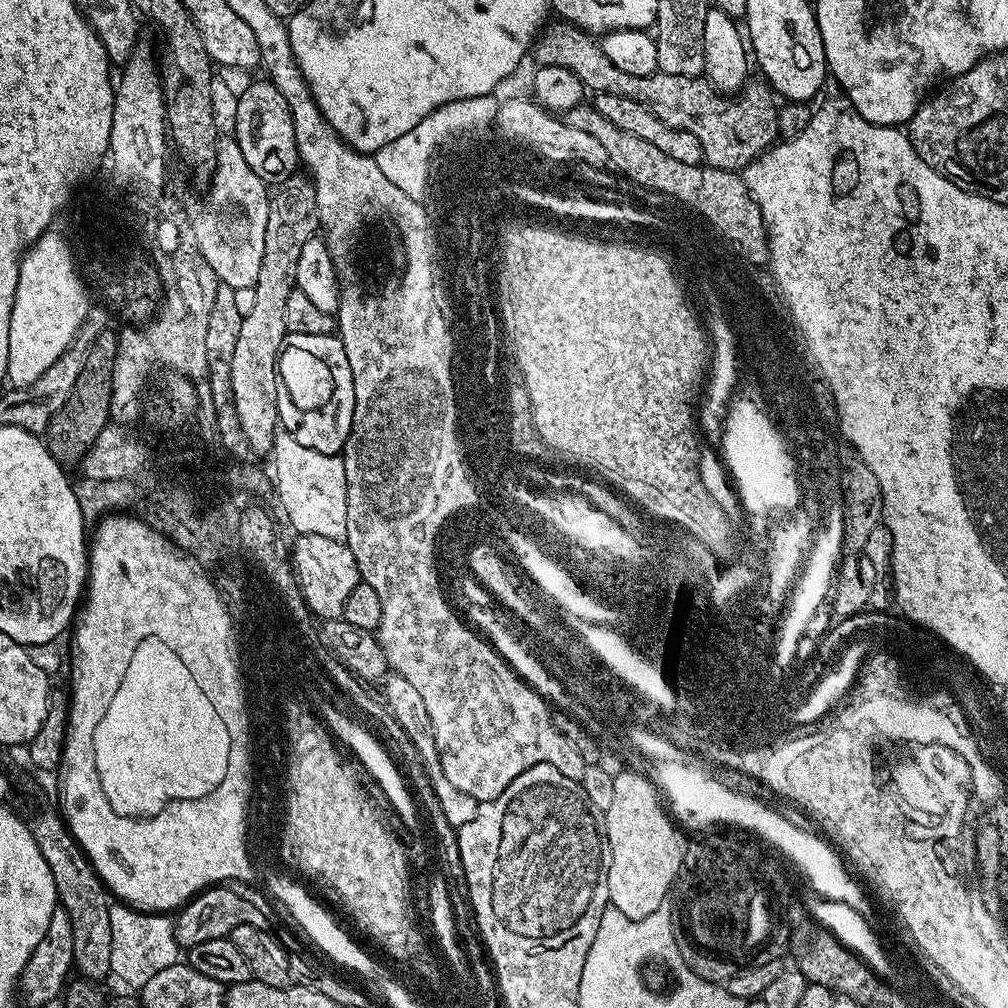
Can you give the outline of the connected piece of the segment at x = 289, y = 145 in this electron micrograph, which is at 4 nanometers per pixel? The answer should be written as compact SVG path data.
M257 79L239 98L236 131L234 138L242 150L242 158L246 158L246 166L258 174L265 184L275 186L286 178L297 175L300 155L294 142L294 122L290 118L290 106L286 106L286 98L282 98L279 90L267 79Z

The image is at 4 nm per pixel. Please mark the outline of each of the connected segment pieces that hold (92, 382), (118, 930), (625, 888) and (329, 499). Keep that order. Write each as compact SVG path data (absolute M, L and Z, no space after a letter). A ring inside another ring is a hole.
M105 330L93 341L85 366L78 374L77 384L69 400L54 414L52 421L48 424L46 445L52 459L61 466L79 465L84 455L90 450L91 444L98 438L99 431L110 422L108 411L112 405L112 371L116 357L116 337L115 331Z
M114 904L110 910L111 973L124 983L143 988L155 974L179 961L180 947L176 941L175 921L166 914Z
M631 770L612 777L614 782L614 802L603 813L604 828L606 833L606 855L610 861L608 865L608 899L611 907L622 910L626 918L637 920L646 918L646 914L652 914L659 908L665 907L664 899L684 864L684 856L689 855L690 844L684 841L684 832L679 823L670 815L661 791L643 776Z
M287 434L277 435L272 442L271 459L276 459L276 476L274 474L274 492L280 495L280 504L288 515L288 520L300 534L322 534L322 538L344 540L346 534L346 466L340 456L318 454L294 442Z

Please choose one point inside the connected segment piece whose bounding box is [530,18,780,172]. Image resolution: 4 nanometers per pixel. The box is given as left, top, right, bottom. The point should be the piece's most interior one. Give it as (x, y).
(733, 133)

